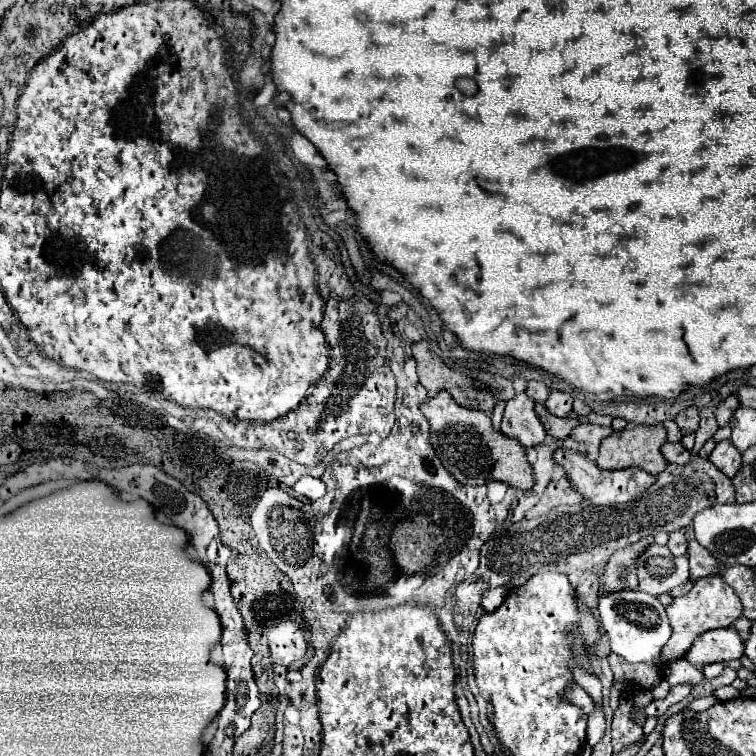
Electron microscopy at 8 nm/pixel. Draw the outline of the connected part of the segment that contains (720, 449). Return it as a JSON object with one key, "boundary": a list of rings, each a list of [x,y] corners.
{"boundary":[[[722,440],[720,444],[716,444],[716,448],[712,450],[712,454],[708,456],[708,460],[720,470],[724,472],[728,478],[734,478],[734,474],[738,472],[740,464],[742,464],[742,456],[740,452],[732,446],[732,442]]]}

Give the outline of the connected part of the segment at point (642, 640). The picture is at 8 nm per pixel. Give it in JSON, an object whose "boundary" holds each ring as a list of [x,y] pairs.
{"boundary":[[[620,590],[620,592],[606,592],[598,596],[598,620],[602,630],[608,636],[612,652],[622,656],[630,664],[638,662],[652,662],[658,658],[662,646],[668,642],[672,630],[664,612],[664,606],[658,602],[656,596],[650,596],[640,590]]]}

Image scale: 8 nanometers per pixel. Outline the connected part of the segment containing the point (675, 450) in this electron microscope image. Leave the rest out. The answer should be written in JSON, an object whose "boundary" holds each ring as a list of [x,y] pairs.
{"boundary":[[[666,442],[662,446],[662,454],[668,462],[674,462],[674,464],[686,464],[692,456],[680,442]]]}

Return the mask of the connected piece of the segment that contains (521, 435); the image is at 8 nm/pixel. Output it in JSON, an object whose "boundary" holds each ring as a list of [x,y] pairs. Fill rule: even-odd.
{"boundary":[[[526,392],[508,400],[500,430],[510,438],[518,438],[524,446],[536,446],[546,440],[546,430],[534,412],[534,400]]]}

